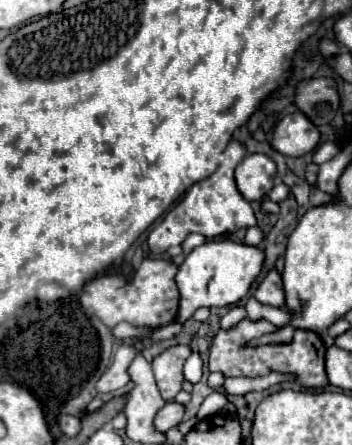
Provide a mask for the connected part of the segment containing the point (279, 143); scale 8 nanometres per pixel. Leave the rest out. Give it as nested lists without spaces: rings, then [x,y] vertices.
[[[300,111],[286,115],[274,129],[272,135],[272,149],[282,153],[282,155],[290,155],[290,157],[302,157],[310,151],[316,149],[320,141],[320,133],[316,127],[312,127],[312,123],[308,119],[304,119],[304,115],[300,115]]]

